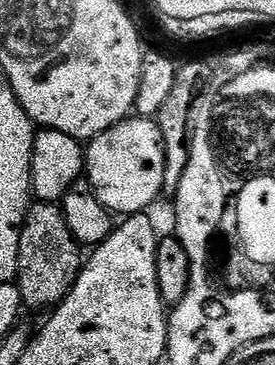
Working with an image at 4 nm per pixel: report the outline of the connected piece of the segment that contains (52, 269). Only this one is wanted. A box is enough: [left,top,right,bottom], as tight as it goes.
[16,201,84,311]

